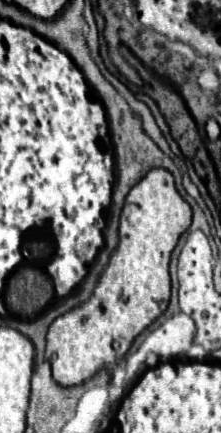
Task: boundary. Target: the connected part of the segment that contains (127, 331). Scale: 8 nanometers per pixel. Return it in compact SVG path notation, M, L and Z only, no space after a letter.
M153 168L131 188L121 214L119 246L87 304L59 316L47 334L47 358L59 386L79 386L99 370L109 370L131 348L133 340L153 324L171 298L169 260L179 236L191 226L191 206L179 196L173 174Z

